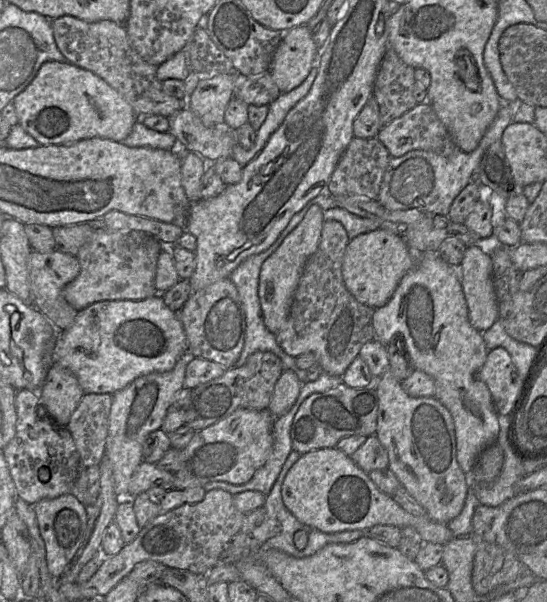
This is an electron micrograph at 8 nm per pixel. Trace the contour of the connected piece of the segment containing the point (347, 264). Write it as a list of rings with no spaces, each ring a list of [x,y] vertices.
[[[378,228],[349,241],[343,258],[343,281],[358,302],[376,309],[388,303],[399,282],[415,262],[416,253],[409,250],[400,236]]]

